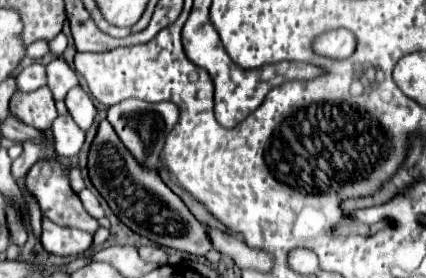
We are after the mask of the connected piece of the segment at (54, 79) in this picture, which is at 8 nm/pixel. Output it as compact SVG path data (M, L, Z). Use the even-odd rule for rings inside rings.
M62 57L52 59L46 65L46 71L48 71L48 87L54 99L64 99L68 89L72 89L72 85L78 85L78 77L74 69Z

